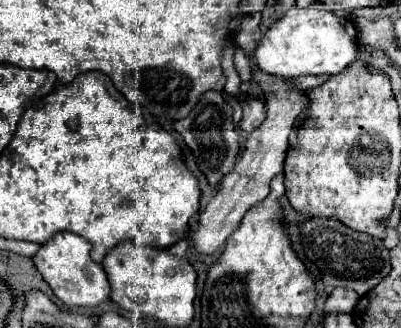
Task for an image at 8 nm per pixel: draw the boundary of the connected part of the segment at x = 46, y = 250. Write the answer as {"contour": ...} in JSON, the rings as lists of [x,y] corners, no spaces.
{"contour":[[[57,232],[49,242],[41,244],[41,250],[37,250],[37,256],[33,256],[35,268],[43,276],[43,280],[51,286],[55,296],[67,304],[73,306],[97,306],[103,302],[103,298],[109,298],[109,282],[105,272],[99,264],[95,264],[89,256],[89,242],[73,232]]]}

